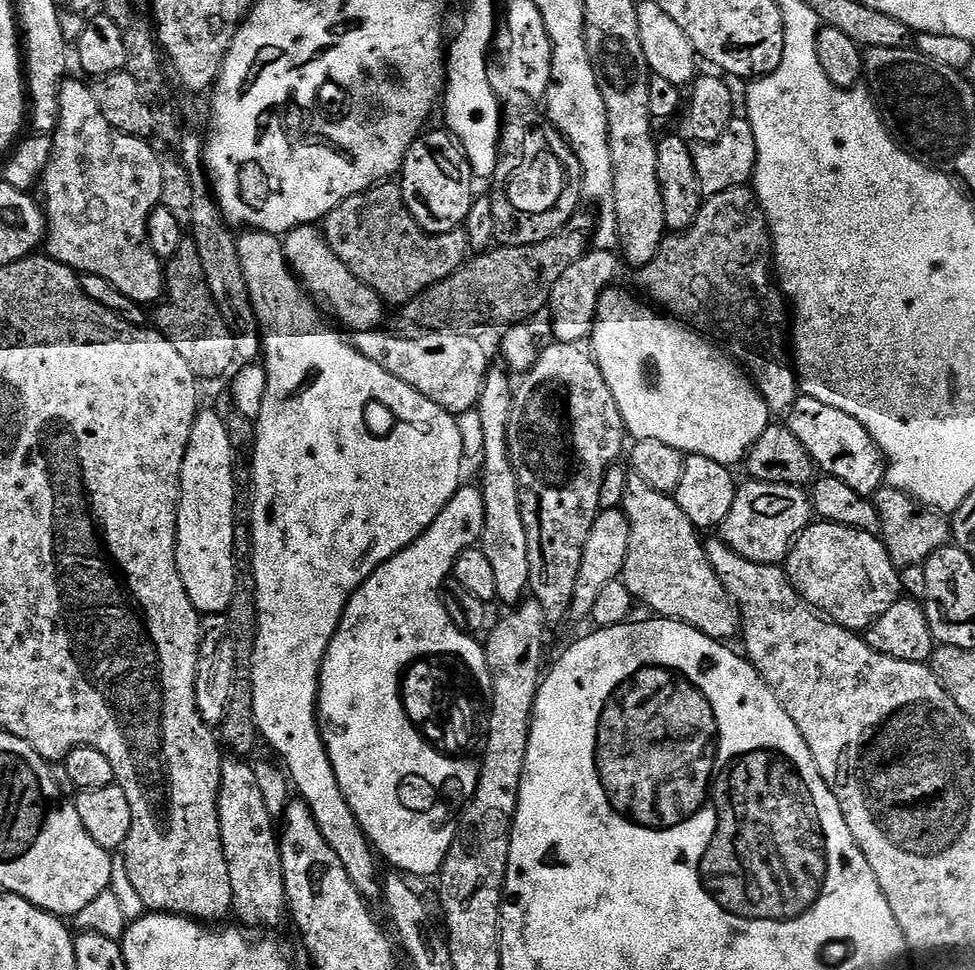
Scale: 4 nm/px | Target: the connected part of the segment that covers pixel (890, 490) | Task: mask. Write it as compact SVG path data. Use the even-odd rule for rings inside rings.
M881 486L874 497L880 519L880 539L883 540L890 558L897 569L911 564L923 564L940 548L949 547L952 525L943 511L929 508L891 486Z

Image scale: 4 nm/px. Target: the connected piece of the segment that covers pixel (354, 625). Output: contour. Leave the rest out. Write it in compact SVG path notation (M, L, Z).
M460 487L450 498L450 502L446 502L446 506L438 514L438 518L434 518L431 526L414 543L403 548L398 554L391 556L384 564L379 564L369 574L367 580L352 593L352 597L348 599L347 606L344 607L344 613L340 616L338 630L330 642L327 654L324 655L324 665L320 668L318 719L320 722L320 731L324 738L324 745L328 751L328 757L334 766L334 774L336 775L338 786L342 790L342 794L346 798L350 810L356 815L356 821L359 822L360 828L363 830L365 836L367 836L369 844L372 845L373 849L381 857L384 855L396 867L393 869L399 870L409 877L435 877L439 873L440 868L444 864L446 854L452 845L452 839L456 833L458 813L465 803L466 794L471 794L476 788L476 776L473 773L468 773L470 772L469 765L441 761L432 752L428 751L425 744L420 744L420 740L416 740L416 732L412 732L412 728L408 728L408 720L404 720L404 714L401 712L401 704L396 701L396 682L399 679L402 668L412 665L416 659L422 657L422 654L427 652L445 652L448 656L459 658L464 653L464 639L468 637L469 633L462 632L453 622L451 614L444 605L442 589L445 587L445 581L451 577L452 567L458 558L458 554L462 554L462 550L479 545L483 525L484 499L482 498L479 487Z

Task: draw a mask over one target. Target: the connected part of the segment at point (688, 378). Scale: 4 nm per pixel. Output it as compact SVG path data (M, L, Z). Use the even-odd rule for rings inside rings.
M620 286L606 289L598 302L590 337L592 355L602 370L602 378L606 378L606 386L610 386L610 394L614 394L614 402L618 402L627 435L636 440L666 442L666 446L674 446L681 454L705 456L725 466L733 466L739 460L741 463L768 429L770 413L764 395L723 347L645 304L623 292Z

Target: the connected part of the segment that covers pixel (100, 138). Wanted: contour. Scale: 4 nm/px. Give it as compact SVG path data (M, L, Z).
M71 78L65 79L60 86L59 127L56 128L52 136L50 162L46 166L46 170L38 183L39 191L44 191L42 211L46 217L46 255L49 256L50 259L57 260L58 263L75 270L77 273L106 278L106 282L110 282L110 286L114 286L119 292L126 294L126 298L130 298L136 304L149 306L148 304L154 303L153 305L155 305L157 301L165 295L165 265L156 257L154 250L150 250L150 242L148 241L148 219L155 208L161 207L163 201L160 199L164 196L164 168L160 165L160 160L156 157L155 150L148 145L149 141L147 139L139 136L128 136L126 133L112 128L110 122L106 122L102 110L98 110L98 102L92 94L91 87L89 87L87 83L84 85L80 80L70 79Z

